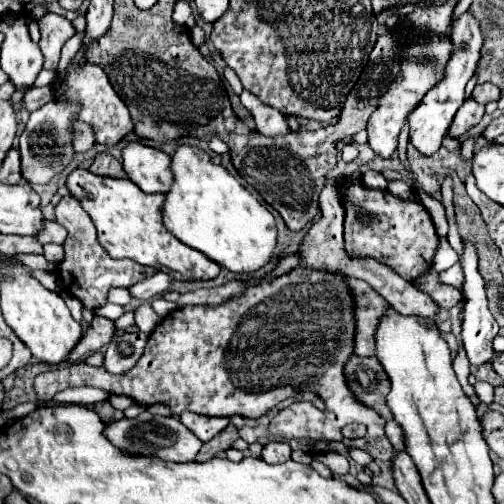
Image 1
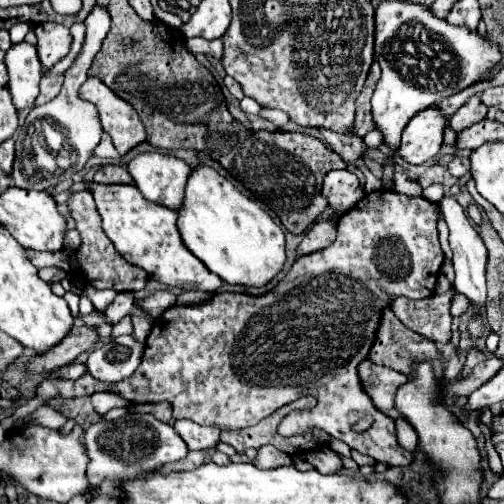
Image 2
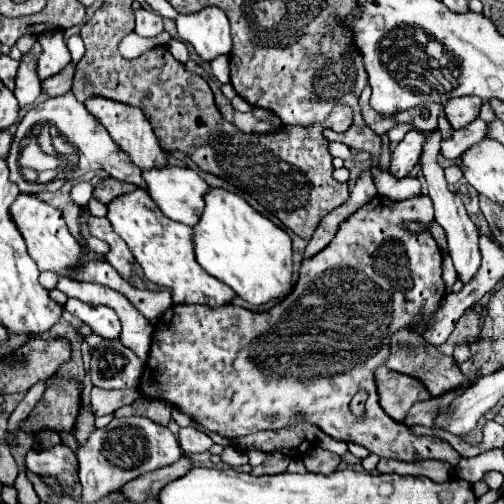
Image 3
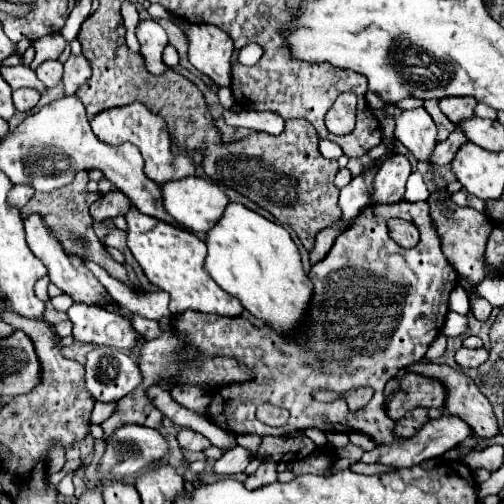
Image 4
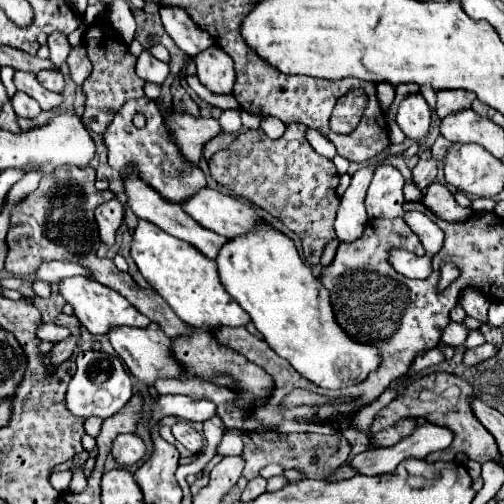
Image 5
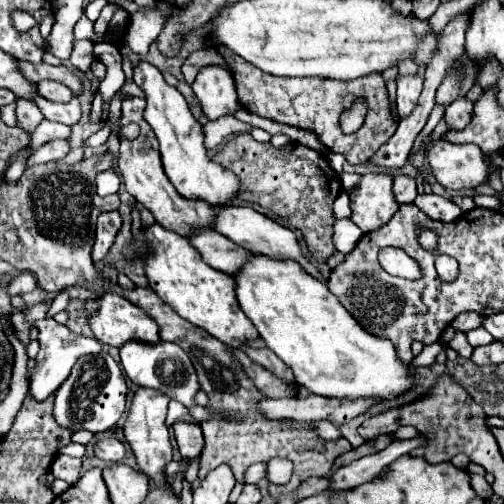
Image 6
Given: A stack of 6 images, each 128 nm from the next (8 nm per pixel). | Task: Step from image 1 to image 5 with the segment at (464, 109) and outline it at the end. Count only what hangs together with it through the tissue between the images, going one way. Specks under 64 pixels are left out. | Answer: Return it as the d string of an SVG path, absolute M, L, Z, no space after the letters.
M440 90L438 102L436 102L436 114L440 118L450 116L452 112L460 112L464 108L470 108L470 104L474 100L476 100L476 96L466 90Z

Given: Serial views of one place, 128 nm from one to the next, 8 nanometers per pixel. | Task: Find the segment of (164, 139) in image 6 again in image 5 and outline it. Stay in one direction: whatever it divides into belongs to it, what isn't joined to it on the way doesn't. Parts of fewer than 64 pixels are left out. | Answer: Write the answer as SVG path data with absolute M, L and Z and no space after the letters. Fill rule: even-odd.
M150 36L148 42L150 42L150 46L148 46L146 50L142 50L142 54L138 56L138 62L136 62L136 74L138 74L142 80L146 80L146 82L162 84L162 82L168 78L170 68L168 68L166 62L156 60L156 58L152 56L152 52L150 52L150 48L156 46L156 38ZM172 114L166 124L172 132L172 140L180 148L180 152L194 164L200 160L202 146L220 132L220 124L216 118L194 118L188 114Z

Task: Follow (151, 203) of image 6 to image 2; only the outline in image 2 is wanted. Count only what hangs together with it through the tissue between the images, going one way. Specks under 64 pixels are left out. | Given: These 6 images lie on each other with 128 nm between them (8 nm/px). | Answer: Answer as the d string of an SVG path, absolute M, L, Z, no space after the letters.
M90 76L80 86L80 98L92 102L98 108L100 124L110 134L112 144L120 154L126 154L138 142L146 140L146 130L136 110L96 76Z

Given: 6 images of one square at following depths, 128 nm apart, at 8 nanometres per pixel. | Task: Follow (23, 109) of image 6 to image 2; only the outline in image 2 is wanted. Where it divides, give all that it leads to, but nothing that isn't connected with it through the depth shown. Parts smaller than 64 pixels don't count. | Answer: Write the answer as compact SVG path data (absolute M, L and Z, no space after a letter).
M28 42L12 44L4 56L4 64L10 76L8 90L12 92L14 106L18 110L34 106L34 100L38 96L38 82L44 74L36 56L36 46Z

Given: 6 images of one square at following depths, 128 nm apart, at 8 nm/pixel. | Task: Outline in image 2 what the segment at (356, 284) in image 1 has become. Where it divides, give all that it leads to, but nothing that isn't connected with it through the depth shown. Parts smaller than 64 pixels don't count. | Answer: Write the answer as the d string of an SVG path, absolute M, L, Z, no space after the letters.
M384 308L382 312L376 328L376 344L372 344L368 360L380 366L390 366L402 374L408 372L408 360L432 360L438 376L444 368L436 344L406 328L390 308Z

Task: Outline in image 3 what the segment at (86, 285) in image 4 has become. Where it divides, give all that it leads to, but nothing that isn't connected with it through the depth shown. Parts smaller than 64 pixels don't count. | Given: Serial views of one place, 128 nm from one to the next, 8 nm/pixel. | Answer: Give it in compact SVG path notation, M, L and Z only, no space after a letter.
M18 194L18 198L10 206L10 214L12 214L16 228L20 230L20 234L26 240L28 254L38 264L40 272L52 270L58 276L70 276L70 270L80 262L82 250L80 250L76 238L68 232L62 212L44 204L36 194Z

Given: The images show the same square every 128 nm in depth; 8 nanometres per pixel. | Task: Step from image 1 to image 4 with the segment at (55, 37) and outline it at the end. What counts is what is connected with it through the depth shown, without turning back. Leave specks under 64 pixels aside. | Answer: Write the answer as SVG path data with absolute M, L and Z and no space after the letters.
M46 60L44 64L40 64L36 68L36 76L46 88L54 88L62 80L62 62L60 60L50 60L50 62Z

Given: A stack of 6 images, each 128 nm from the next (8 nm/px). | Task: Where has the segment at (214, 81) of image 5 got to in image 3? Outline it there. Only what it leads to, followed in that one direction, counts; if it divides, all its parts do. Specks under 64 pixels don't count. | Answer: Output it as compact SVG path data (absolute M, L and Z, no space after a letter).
M216 6L202 8L194 14L180 14L176 20L178 38L192 44L202 60L212 60L218 54L228 54L232 46L228 16Z

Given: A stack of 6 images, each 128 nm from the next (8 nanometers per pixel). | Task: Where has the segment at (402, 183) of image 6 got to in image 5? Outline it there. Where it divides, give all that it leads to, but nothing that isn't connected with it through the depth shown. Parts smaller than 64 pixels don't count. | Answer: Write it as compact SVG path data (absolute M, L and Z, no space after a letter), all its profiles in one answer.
M430 156L428 160L420 160L416 164L416 168L412 170L412 176L414 176L414 182L420 186L420 188L426 188L434 182L438 174L438 160L434 156Z

